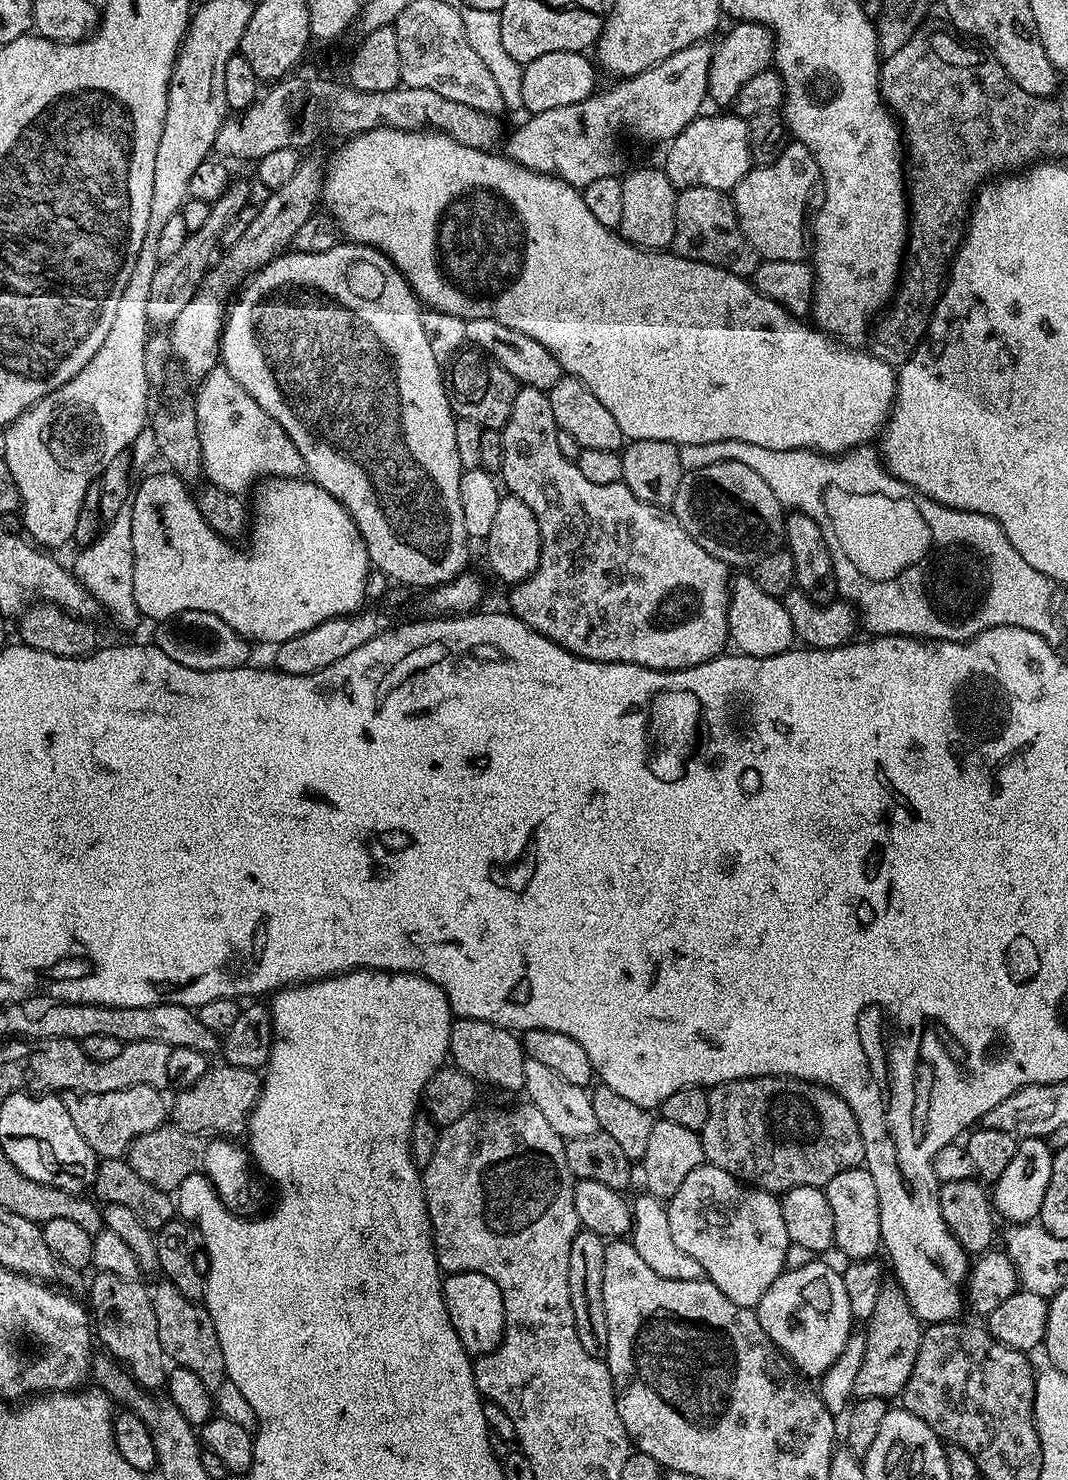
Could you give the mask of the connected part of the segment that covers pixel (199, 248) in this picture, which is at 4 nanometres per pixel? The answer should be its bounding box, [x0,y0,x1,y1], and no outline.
[146,180,253,326]

